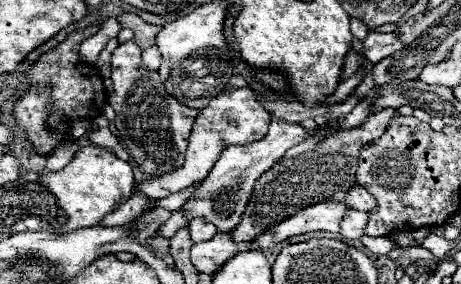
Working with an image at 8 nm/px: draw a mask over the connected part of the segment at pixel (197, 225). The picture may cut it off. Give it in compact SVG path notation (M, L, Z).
M192 219L188 227L190 227L190 235L192 235L192 241L194 241L194 243L208 241L208 239L212 239L212 237L218 233L216 227L214 227L212 223L204 221L204 219Z

